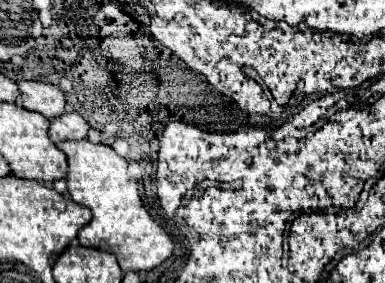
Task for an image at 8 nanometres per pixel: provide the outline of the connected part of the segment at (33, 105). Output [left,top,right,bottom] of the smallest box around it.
[18,82,66,120]

